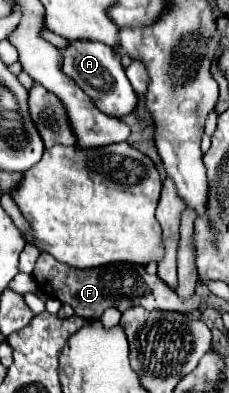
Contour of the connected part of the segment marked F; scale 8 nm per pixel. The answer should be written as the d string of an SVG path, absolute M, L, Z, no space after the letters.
M41 254L33 278L37 286L51 298L61 300L63 304L69 304L77 316L95 320L103 314L107 308L117 308L119 312L125 312L133 306L141 306L145 310L171 310L171 312L193 312L199 308L201 298L195 294L193 302L181 302L177 298L175 290L169 290L157 274L149 274L143 264L107 264L101 268L91 268L91 270L77 270L69 268L61 262L57 262L49 254Z

